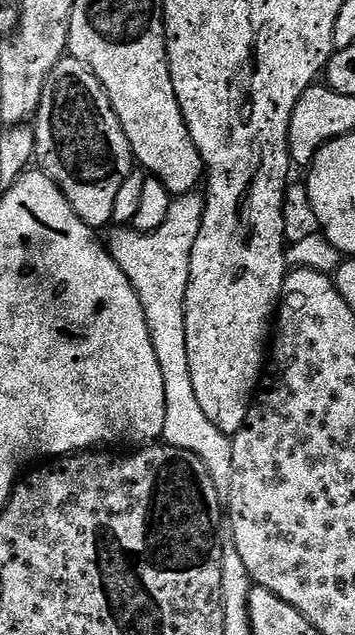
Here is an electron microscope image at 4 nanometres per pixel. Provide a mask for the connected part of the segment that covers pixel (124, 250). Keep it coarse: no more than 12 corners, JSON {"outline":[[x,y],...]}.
{"outline":[[204,210],[114,228],[107,248],[143,307],[163,371],[164,444],[199,455],[225,495],[233,438],[203,415],[185,296]]}

